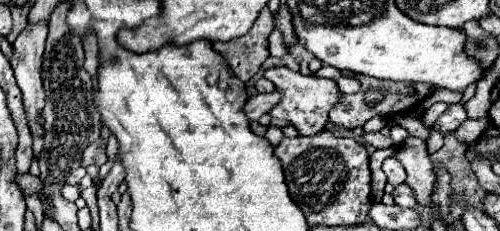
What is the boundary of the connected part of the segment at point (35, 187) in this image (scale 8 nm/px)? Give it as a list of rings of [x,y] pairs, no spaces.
[[[18,173],[16,180],[19,188],[21,188],[21,192],[23,192],[24,197],[31,193],[39,193],[42,191],[43,184],[41,180],[38,177],[31,175],[30,173]]]

